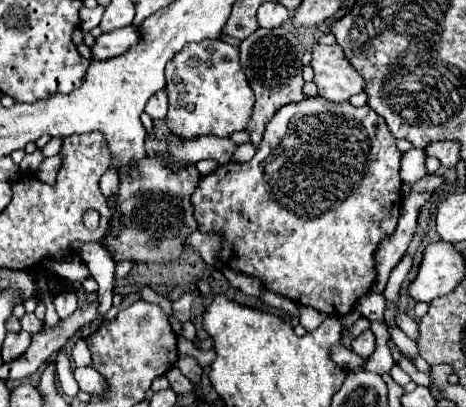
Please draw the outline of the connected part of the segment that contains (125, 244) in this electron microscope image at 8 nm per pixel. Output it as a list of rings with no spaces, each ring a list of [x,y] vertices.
[[[147,156],[141,160],[139,170],[139,178],[131,178],[127,172],[119,172],[121,184],[117,208],[123,214],[123,226],[117,238],[105,236],[103,244],[111,250],[117,262],[127,258],[135,262],[171,262],[181,256],[187,236],[197,230],[189,196],[201,174],[195,166],[171,170],[163,164],[163,158],[157,156]]]

